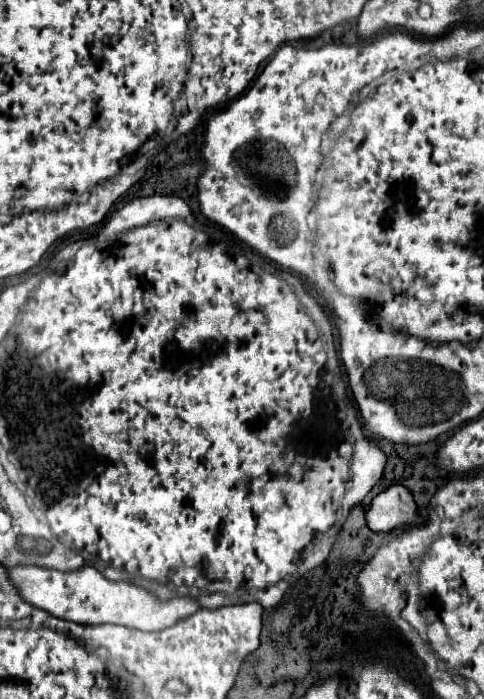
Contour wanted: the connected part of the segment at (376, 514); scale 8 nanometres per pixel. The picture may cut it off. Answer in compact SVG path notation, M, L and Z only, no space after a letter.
M391 485L379 493L367 509L367 525L375 533L391 533L405 527L421 525L413 495L403 485Z

